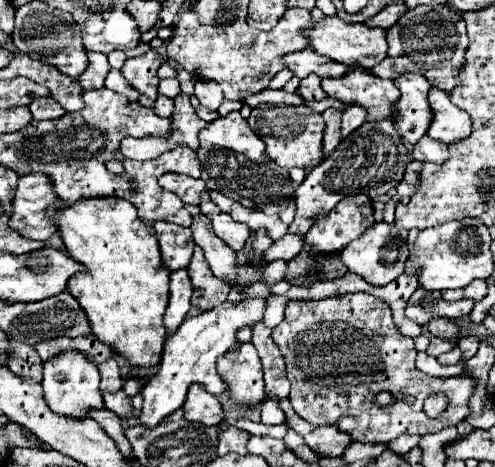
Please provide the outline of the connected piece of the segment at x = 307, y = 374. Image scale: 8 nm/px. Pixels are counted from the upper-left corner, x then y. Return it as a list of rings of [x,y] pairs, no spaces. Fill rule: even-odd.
[[[345,293],[333,295],[321,301],[289,301],[285,307],[284,319],[273,329],[273,339],[279,345],[285,365],[287,365],[287,379],[291,381],[291,395],[289,401],[295,413],[313,423],[313,425],[331,425],[337,423],[343,431],[347,431],[353,441],[359,443],[389,443],[401,433],[437,433],[445,427],[459,425],[463,419],[469,417],[469,397],[473,395],[477,383],[473,377],[449,377],[441,379],[441,387],[431,387],[433,377],[421,373],[415,367],[415,345],[411,337],[399,333],[393,323],[391,309],[381,299],[369,293]],[[381,391],[389,391],[395,395],[395,405],[391,407],[377,407],[375,395]],[[431,393],[445,393],[449,399],[449,407],[439,419],[429,419],[423,413],[423,401]],[[407,395],[413,395],[417,401],[413,405],[403,403]]]

